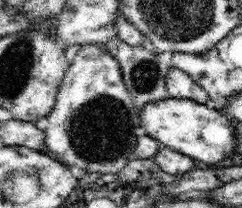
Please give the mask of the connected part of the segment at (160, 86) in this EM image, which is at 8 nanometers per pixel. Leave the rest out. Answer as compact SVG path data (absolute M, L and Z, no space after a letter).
M115 35L104 50L120 63L124 84L139 111L147 102L169 97L165 83L169 67L152 48L129 45Z

